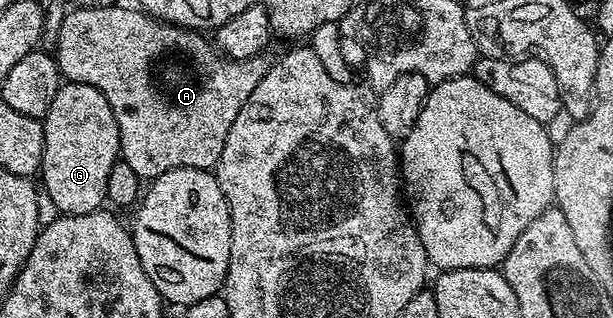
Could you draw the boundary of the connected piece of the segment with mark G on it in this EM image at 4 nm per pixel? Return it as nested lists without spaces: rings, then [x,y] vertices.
[[[62,83],[43,121],[45,149],[40,183],[51,194],[58,213],[66,216],[91,214],[106,203],[107,174],[119,159],[121,135],[113,108],[90,84]]]

